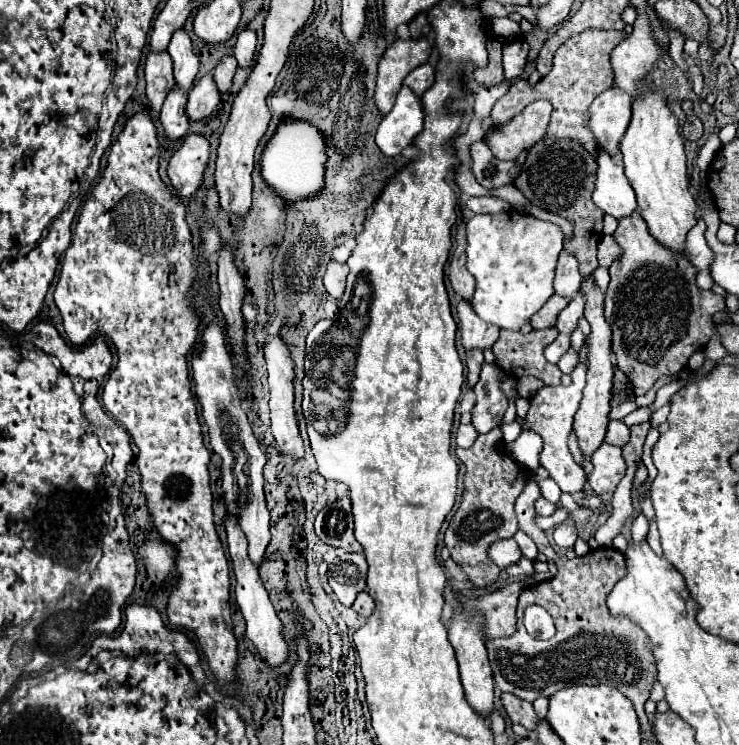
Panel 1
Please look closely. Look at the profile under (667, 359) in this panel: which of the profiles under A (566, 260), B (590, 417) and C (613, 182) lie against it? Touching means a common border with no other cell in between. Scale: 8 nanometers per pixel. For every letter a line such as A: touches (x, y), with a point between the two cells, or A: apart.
A: apart
B: touches (610, 329)
C: touches (627, 215)

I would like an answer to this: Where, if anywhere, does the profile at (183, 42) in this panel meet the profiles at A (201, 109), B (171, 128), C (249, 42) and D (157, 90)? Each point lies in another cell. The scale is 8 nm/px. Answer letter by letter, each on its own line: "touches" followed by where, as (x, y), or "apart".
A: touches (193, 85)
B: touches (181, 87)
C: apart
D: touches (172, 65)

